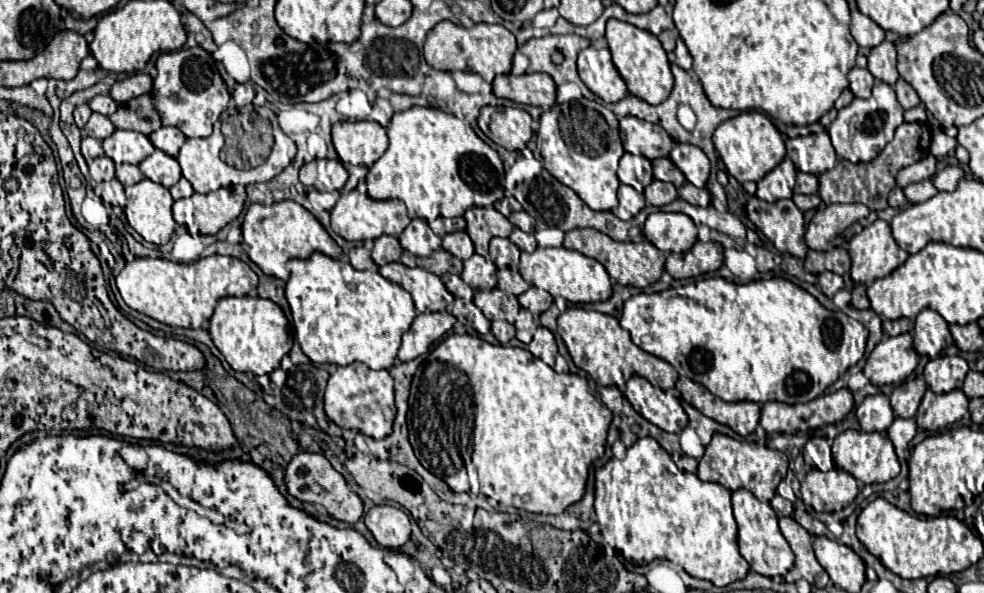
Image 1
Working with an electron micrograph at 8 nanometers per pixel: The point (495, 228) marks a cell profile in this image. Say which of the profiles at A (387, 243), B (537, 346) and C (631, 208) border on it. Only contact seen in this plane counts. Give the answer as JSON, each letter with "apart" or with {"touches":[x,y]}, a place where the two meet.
{"A":"apart","B":"apart","C":"apart"}

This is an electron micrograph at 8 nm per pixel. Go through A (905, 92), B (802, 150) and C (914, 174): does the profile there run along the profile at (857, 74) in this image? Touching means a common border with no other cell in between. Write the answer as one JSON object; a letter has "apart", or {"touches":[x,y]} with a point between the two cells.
{"A":"apart","B":"apart","C":"apart"}

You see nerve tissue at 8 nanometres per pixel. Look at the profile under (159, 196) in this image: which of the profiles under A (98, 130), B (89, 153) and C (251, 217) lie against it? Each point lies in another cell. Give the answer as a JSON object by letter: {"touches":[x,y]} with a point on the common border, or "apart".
{"A":"apart","B":"apart","C":"apart"}

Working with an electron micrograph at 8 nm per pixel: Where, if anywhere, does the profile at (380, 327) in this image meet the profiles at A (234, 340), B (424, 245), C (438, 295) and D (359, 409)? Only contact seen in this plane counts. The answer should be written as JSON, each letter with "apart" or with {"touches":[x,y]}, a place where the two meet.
{"A":{"touches":[292,333]},"B":"apart","C":{"touches":[402,288]},"D":{"touches":[365,365]}}

